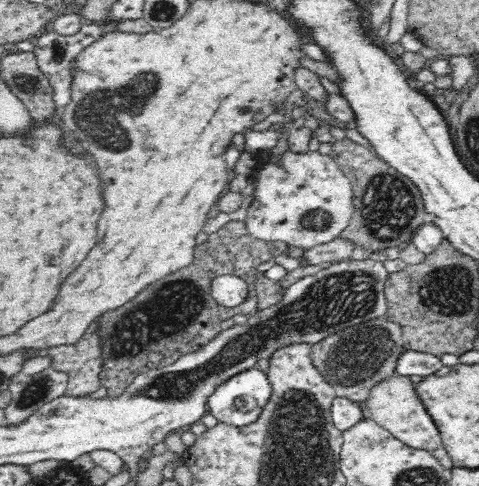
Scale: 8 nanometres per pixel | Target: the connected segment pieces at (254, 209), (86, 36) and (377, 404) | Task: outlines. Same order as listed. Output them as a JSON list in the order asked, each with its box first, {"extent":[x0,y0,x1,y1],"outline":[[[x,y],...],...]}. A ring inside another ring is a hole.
[{"extent":[244,150,354,250],"outline":[[[289,150],[281,160],[281,165],[262,164],[253,175],[253,180],[256,184],[255,198],[248,206],[248,215],[244,224],[249,234],[259,240],[280,241],[308,250],[342,239],[342,232],[350,226],[354,214],[354,193],[348,177],[340,170],[331,155],[322,155],[318,151],[294,153]]]},{"extent":[35,22,106,107],"outline":[[[85,22],[76,32],[70,36],[64,36],[48,30],[35,37],[35,53],[39,67],[48,77],[55,90],[55,101],[60,107],[67,107],[72,102],[72,83],[75,77],[75,68],[78,55],[88,46],[101,39],[106,33],[95,22]]]},{"extent":[366,374,442,451],"outline":[[[397,374],[395,377],[379,382],[372,388],[369,399],[366,401],[366,408],[370,412],[370,419],[389,430],[408,446],[429,451],[442,448],[440,432],[421,395],[418,394],[417,384],[412,382],[410,377]]]}]

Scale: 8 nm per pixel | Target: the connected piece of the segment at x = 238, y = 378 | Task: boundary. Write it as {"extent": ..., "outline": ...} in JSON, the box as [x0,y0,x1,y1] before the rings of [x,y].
{"extent":[207,368,273,429],"outline":[[[254,368],[235,374],[217,386],[216,390],[207,398],[207,411],[220,423],[241,429],[253,425],[261,417],[262,411],[272,397],[273,386],[267,373],[260,368]]]}

